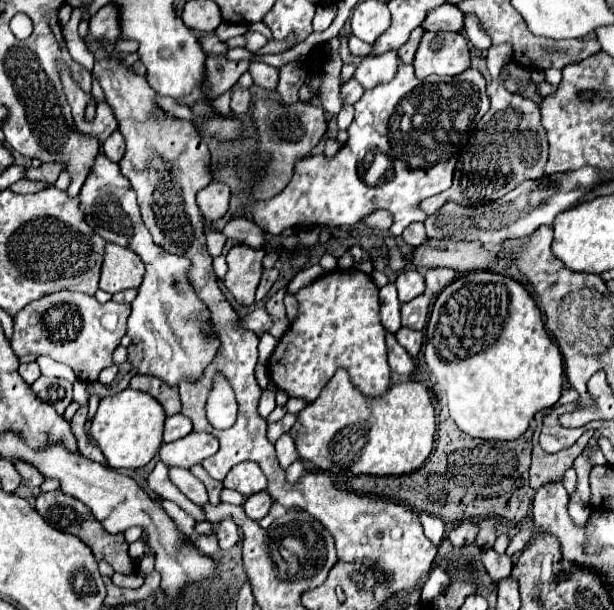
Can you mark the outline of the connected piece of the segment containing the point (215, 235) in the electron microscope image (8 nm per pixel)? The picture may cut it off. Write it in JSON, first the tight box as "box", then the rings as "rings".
{"box":[207,230,227,258],"rings":[[[209,230],[209,232],[207,232],[207,250],[209,250],[209,254],[211,254],[213,258],[221,256],[223,246],[225,246],[225,240],[227,240],[227,238],[225,238],[221,232],[217,232],[217,230]]]}

